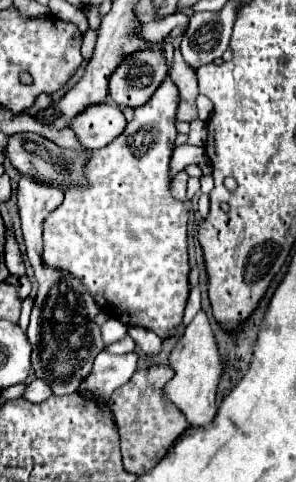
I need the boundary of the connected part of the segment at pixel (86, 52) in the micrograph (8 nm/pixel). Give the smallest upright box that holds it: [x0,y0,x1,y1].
[82,30,96,60]

